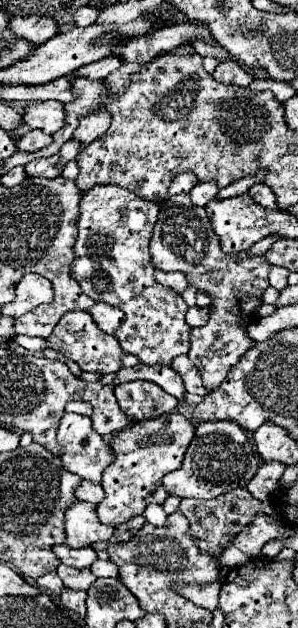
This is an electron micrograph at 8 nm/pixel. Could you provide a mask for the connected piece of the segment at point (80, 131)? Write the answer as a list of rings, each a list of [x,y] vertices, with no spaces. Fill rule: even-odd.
[[[100,111],[100,113],[92,113],[92,115],[86,115],[80,119],[72,139],[82,143],[82,145],[90,145],[94,139],[98,139],[100,135],[104,135],[104,131],[108,129],[110,125],[110,115],[106,111]]]

